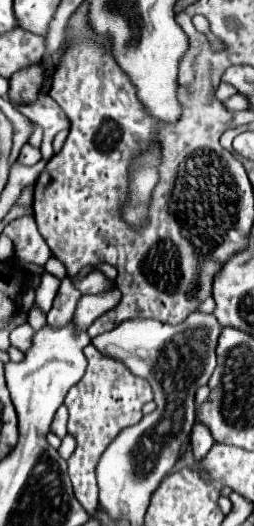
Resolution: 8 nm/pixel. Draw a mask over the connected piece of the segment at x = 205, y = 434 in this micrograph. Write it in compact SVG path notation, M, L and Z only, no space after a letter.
M197 424L193 426L193 432L191 432L191 448L193 448L193 456L195 456L195 462L201 464L201 460L207 456L209 448L213 446L213 438L209 434L209 430L203 426L203 424Z

